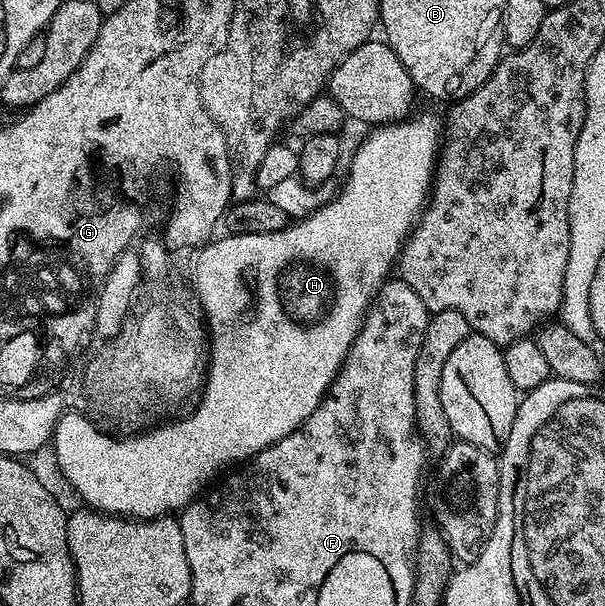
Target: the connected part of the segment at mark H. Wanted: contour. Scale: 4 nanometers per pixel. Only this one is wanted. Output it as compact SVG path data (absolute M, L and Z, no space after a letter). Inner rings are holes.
M415 111L404 120L375 127L371 131L374 133L355 150L354 157L350 160L350 173L347 174L342 188L340 184L340 191L334 199L323 204L321 208L317 208L309 216L295 219L286 228L276 230L275 233L226 234L223 240L211 239L197 253L199 256L194 260L192 283L206 311L206 320L214 327L214 376L210 380L210 396L206 396L206 404L202 404L202 412L192 414L185 420L163 423L161 426L155 426L137 436L115 438L109 431L106 431L107 433L101 432L88 417L81 416L78 412L70 412L70 410L63 411L52 437L54 460L58 463L63 478L78 491L78 496L82 499L81 503L85 507L103 514L135 520L155 520L157 516L177 513L207 487L205 484L217 472L223 471L222 473L225 473L231 466L245 462L258 452L263 452L268 446L280 442L280 438L295 432L309 418L312 410L316 410L316 406L320 406L320 402L330 389L330 383L334 381L336 374L341 370L352 342L362 329L362 321L372 303L372 294L377 293L378 289L391 279L393 272L390 271L393 268L395 271L402 255L402 246L410 237L410 231L413 230L414 225L418 223L418 218L422 215L422 210L430 195L440 145L444 140L444 124L443 121L441 124L430 112L417 112Z

